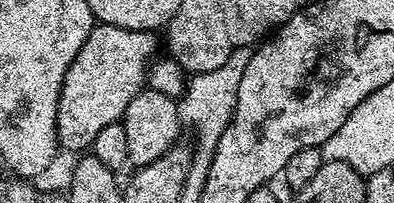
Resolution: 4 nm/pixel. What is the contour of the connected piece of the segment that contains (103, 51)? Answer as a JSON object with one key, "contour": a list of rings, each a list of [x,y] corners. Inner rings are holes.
{"contour":[[[96,23],[69,67],[57,103],[57,135],[66,149],[90,150],[101,127],[120,124],[125,107],[148,84],[149,62],[156,56],[154,32]]]}

